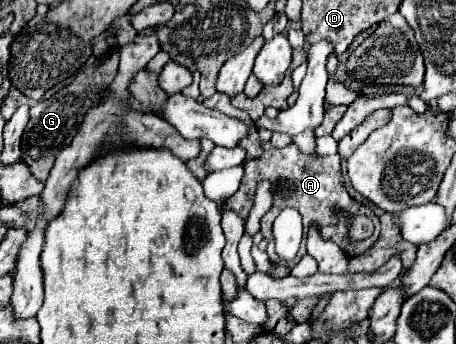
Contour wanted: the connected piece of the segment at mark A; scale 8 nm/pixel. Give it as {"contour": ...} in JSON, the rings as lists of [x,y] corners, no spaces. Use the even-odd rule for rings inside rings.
{"contour":[[[215,93],[211,95],[209,99],[203,101],[205,107],[211,107],[211,109],[217,109],[225,115],[233,115],[235,119],[243,119],[249,127],[249,135],[245,139],[241,139],[239,147],[247,151],[247,157],[243,161],[243,167],[245,167],[245,175],[243,175],[243,181],[241,181],[239,191],[225,201],[225,209],[229,211],[235,211],[237,215],[241,215],[243,219],[249,217],[249,212],[251,211],[254,195],[259,185],[259,181],[263,179],[269,179],[271,185],[273,185],[273,207],[261,217],[261,233],[263,237],[267,239],[268,245],[266,252],[273,263],[283,262],[280,257],[277,257],[274,248],[274,241],[271,238],[271,223],[275,221],[275,217],[281,213],[281,209],[285,207],[295,207],[299,213],[301,213],[303,222],[303,239],[301,241],[301,246],[299,248],[299,253],[293,261],[287,263],[287,267],[291,269],[303,255],[307,254],[306,240],[307,233],[311,227],[315,227],[317,231],[321,231],[323,237],[331,239],[333,243],[337,243],[349,257],[353,255],[359,255],[361,251],[369,249],[377,237],[379,237],[379,219],[375,217],[373,209],[369,209],[367,205],[361,205],[357,203],[355,199],[349,197],[345,185],[343,185],[343,177],[341,177],[341,165],[339,165],[339,155],[327,155],[323,159],[313,159],[313,157],[307,157],[303,155],[293,143],[283,147],[283,149],[275,149],[271,147],[271,143],[265,143],[259,139],[253,123],[249,121],[249,115],[245,115],[245,111],[239,111],[237,107],[231,105],[229,97],[227,95],[221,95],[221,93]],[[357,215],[367,215],[373,223],[375,223],[375,233],[369,237],[369,239],[363,239],[363,241],[349,241],[349,227],[353,225],[353,219]]]}

